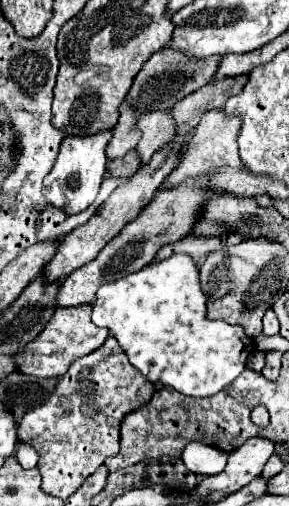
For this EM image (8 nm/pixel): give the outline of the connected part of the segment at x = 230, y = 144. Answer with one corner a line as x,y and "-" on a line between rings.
210,112
204,114
204,118
200,120
200,124
196,126
196,130
190,134
184,152
180,156
180,164
170,172
170,176
164,180
164,184
160,186
158,192
164,190
174,190
180,184
184,184
188,178
200,178
204,174
208,174
210,170
218,168
218,166
232,166
232,168
244,168
244,162
238,156
238,146
236,146
236,134
240,130
240,120
238,118
228,118
222,112

